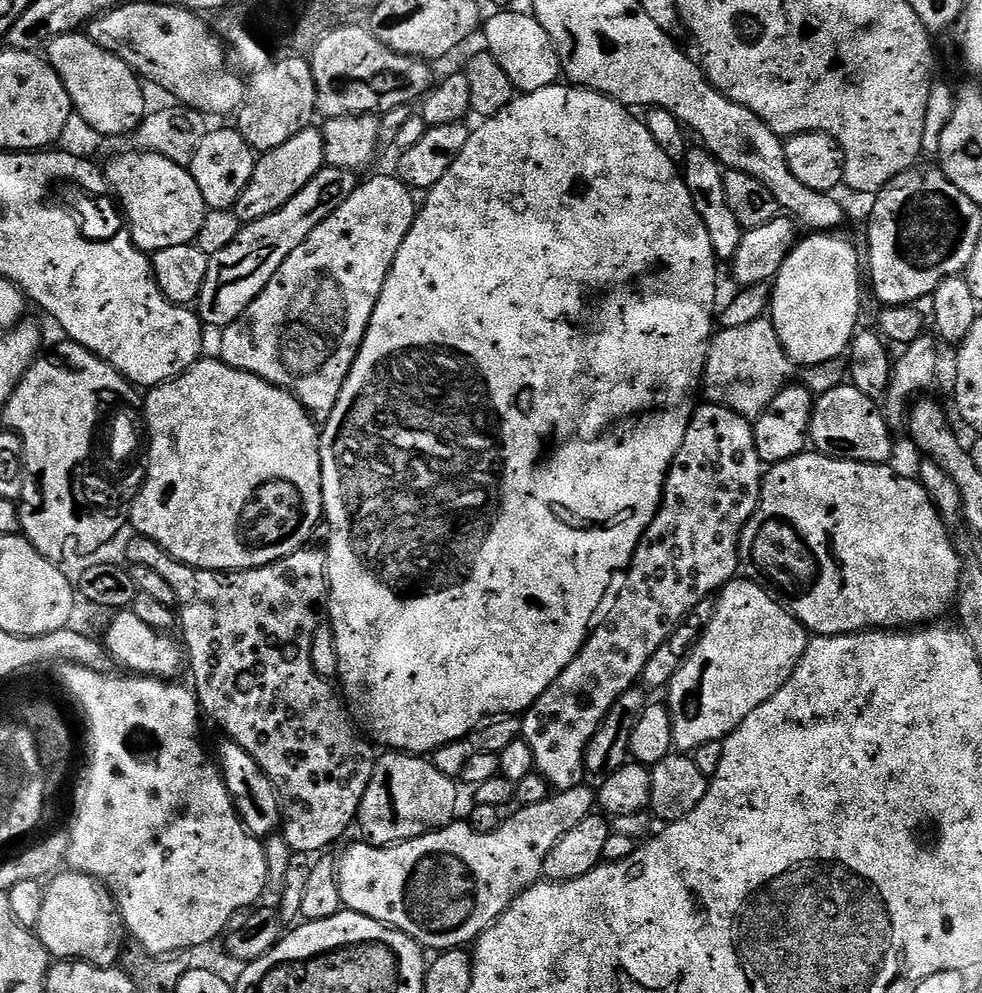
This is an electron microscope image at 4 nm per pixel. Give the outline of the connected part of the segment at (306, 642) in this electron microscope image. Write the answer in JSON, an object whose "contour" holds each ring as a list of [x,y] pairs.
{"contour":[[[137,538],[130,544],[127,559],[127,563],[132,566],[149,564],[153,572],[161,575],[172,587],[176,596],[175,603],[178,607],[180,606],[180,612],[178,608],[178,628],[180,624],[181,630],[184,631],[182,644],[186,649],[186,664],[189,669],[192,667],[193,682],[191,681],[191,683],[194,685],[196,699],[200,702],[203,715],[207,719],[209,716],[224,731],[223,735],[227,739],[234,741],[238,746],[242,746],[242,750],[246,750],[246,754],[250,754],[250,758],[254,758],[254,762],[258,762],[258,766],[262,766],[266,778],[270,778],[270,782],[274,782],[276,792],[283,801],[282,835],[291,851],[296,854],[320,852],[323,848],[330,847],[335,840],[342,839],[344,831],[351,824],[353,827],[354,821],[359,817],[360,803],[366,794],[366,786],[370,786],[370,778],[374,774],[378,759],[378,752],[375,752],[377,749],[374,747],[373,741],[362,735],[361,729],[354,723],[353,717],[350,715],[345,701],[338,695],[337,689],[335,687],[332,689],[333,685],[329,681],[323,680],[310,662],[310,642],[314,638],[314,630],[318,630],[322,626],[322,617],[328,607],[326,556],[321,549],[319,552],[318,549],[312,547],[305,546],[296,551],[294,555],[287,556],[285,560],[279,560],[276,564],[262,568],[251,568],[245,572],[207,572],[201,568],[192,568],[190,565],[183,564],[180,560],[175,560],[174,557],[169,556],[153,540],[143,538]]]}

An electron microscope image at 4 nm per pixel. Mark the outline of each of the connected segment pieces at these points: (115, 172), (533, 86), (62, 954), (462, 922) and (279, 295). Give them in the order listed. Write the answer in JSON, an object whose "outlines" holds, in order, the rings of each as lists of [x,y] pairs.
{"outlines":[[[[131,150],[117,155],[116,158],[117,160],[109,166],[108,172],[106,171],[106,180],[122,209],[126,231],[132,241],[149,254],[161,252],[170,246],[193,243],[199,237],[202,222],[210,209],[204,201],[202,190],[198,188],[198,182],[194,182],[191,171],[185,165],[176,163],[168,155],[161,155],[158,152]]],[[[500,12],[489,20],[487,17],[482,28],[483,35],[488,35],[487,51],[506,70],[513,89],[521,93],[542,90],[557,83],[562,76],[562,57],[552,35],[540,25],[535,15],[525,12]]],[[[60,870],[44,888],[41,917],[34,929],[48,955],[64,962],[83,962],[111,968],[121,959],[126,944],[124,919],[107,884],[75,870]]],[[[581,786],[579,788],[571,788],[565,792],[557,791],[555,794],[550,794],[546,798],[546,802],[538,802],[538,806],[517,807],[515,809],[516,813],[509,820],[507,817],[492,833],[478,833],[468,822],[463,822],[463,824],[453,822],[445,828],[438,828],[434,832],[427,832],[425,836],[419,836],[413,840],[404,840],[401,844],[389,844],[387,846],[377,846],[367,842],[352,844],[341,856],[338,856],[338,863],[336,865],[336,881],[340,887],[341,905],[347,911],[357,912],[366,918],[374,918],[378,922],[389,924],[391,928],[397,928],[400,932],[405,932],[410,938],[418,941],[421,948],[425,950],[431,950],[431,948],[436,948],[435,950],[464,948],[476,941],[516,901],[516,897],[521,892],[531,888],[533,884],[541,879],[544,863],[546,862],[546,854],[550,854],[550,850],[554,850],[554,846],[560,841],[562,834],[574,830],[574,826],[578,826],[578,822],[582,822],[582,818],[593,815],[597,804],[597,793],[593,789],[591,792],[588,786]]],[[[376,176],[365,184],[364,181],[357,183],[354,194],[350,194],[338,210],[331,212],[289,254],[262,294],[258,294],[247,310],[219,333],[219,359],[232,368],[254,374],[291,392],[317,422],[330,418],[342,394],[342,386],[360,353],[382,286],[386,286],[394,258],[398,258],[398,250],[402,242],[406,242],[406,234],[416,221],[418,200],[412,197],[415,196],[413,189],[392,176]]]]}

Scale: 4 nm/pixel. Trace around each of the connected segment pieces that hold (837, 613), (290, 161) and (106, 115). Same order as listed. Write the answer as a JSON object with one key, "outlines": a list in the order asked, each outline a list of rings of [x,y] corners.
{"outlines":[[[[805,450],[801,456],[771,465],[765,471],[760,485],[760,504],[748,525],[744,527],[744,533],[740,535],[742,576],[743,579],[753,580],[762,590],[769,592],[791,616],[808,629],[809,633],[818,636],[845,636],[851,632],[869,630],[908,630],[913,626],[924,626],[929,622],[939,621],[936,619],[950,612],[959,597],[962,559],[960,560],[951,538],[948,537],[949,525],[932,504],[923,484],[915,479],[903,480],[892,472],[884,471],[888,470],[880,466],[835,460],[815,450]]],[[[309,126],[302,129],[290,142],[282,142],[274,150],[263,153],[257,159],[256,169],[235,206],[236,216],[244,224],[252,224],[256,220],[274,214],[294,194],[298,194],[325,167],[324,163],[324,134],[319,127]]],[[[79,31],[52,36],[48,42],[46,59],[62,78],[75,111],[94,130],[106,136],[134,133],[150,108],[144,101],[144,88],[140,85],[142,80],[136,69]]]]}

